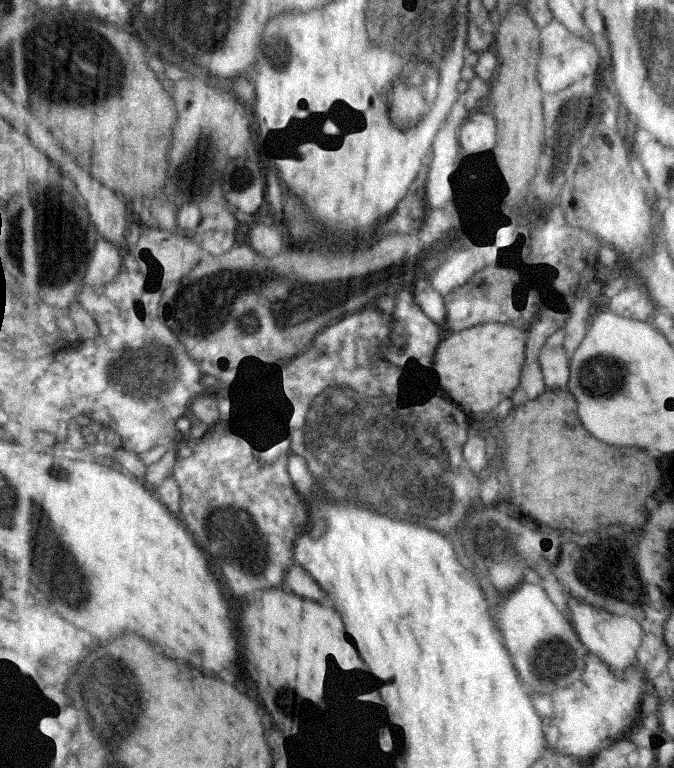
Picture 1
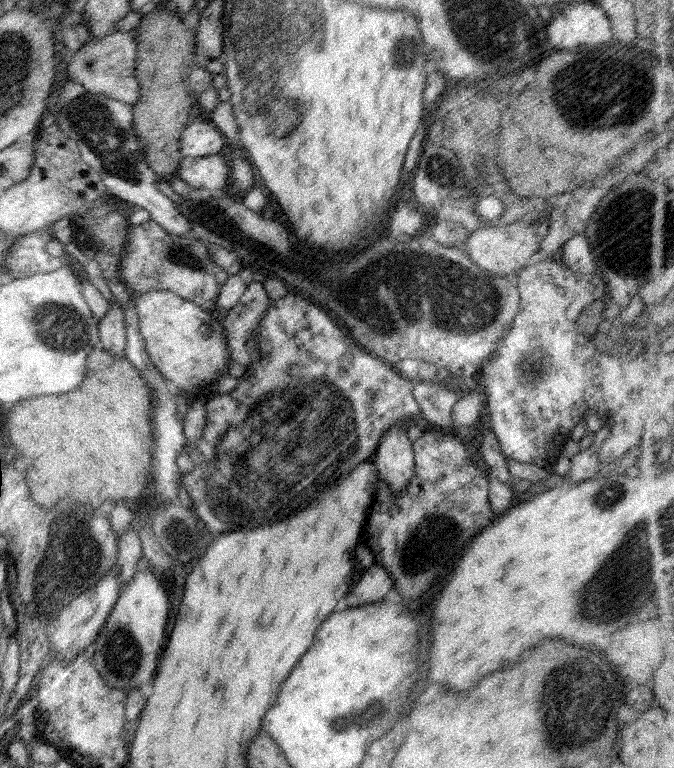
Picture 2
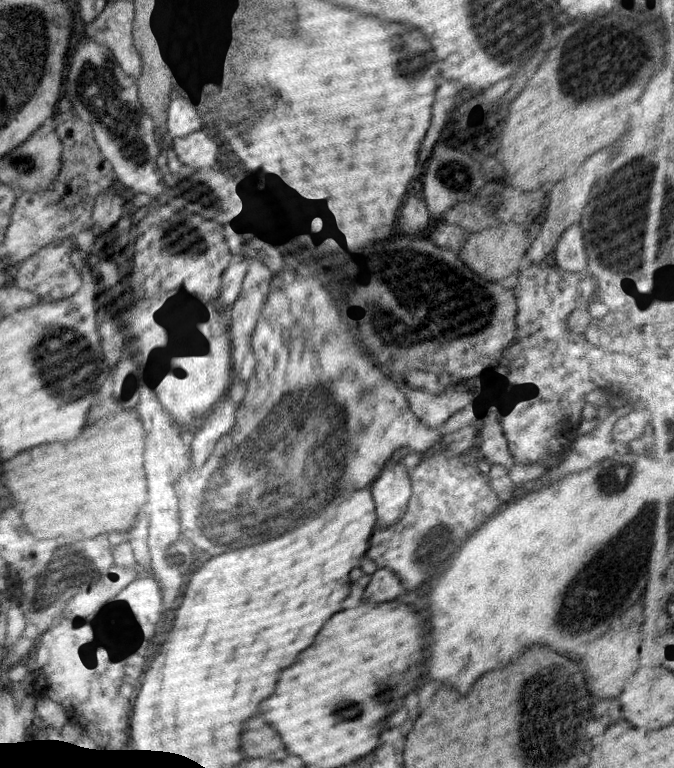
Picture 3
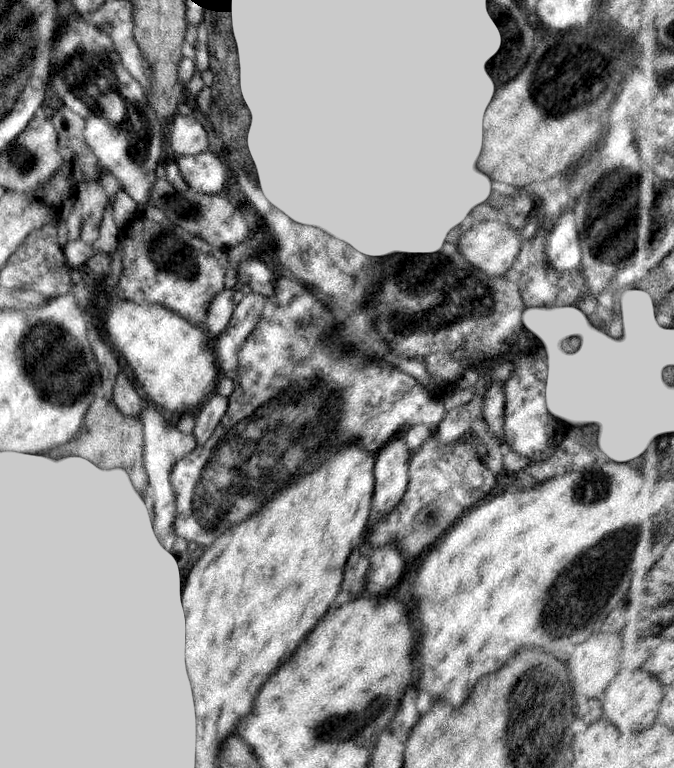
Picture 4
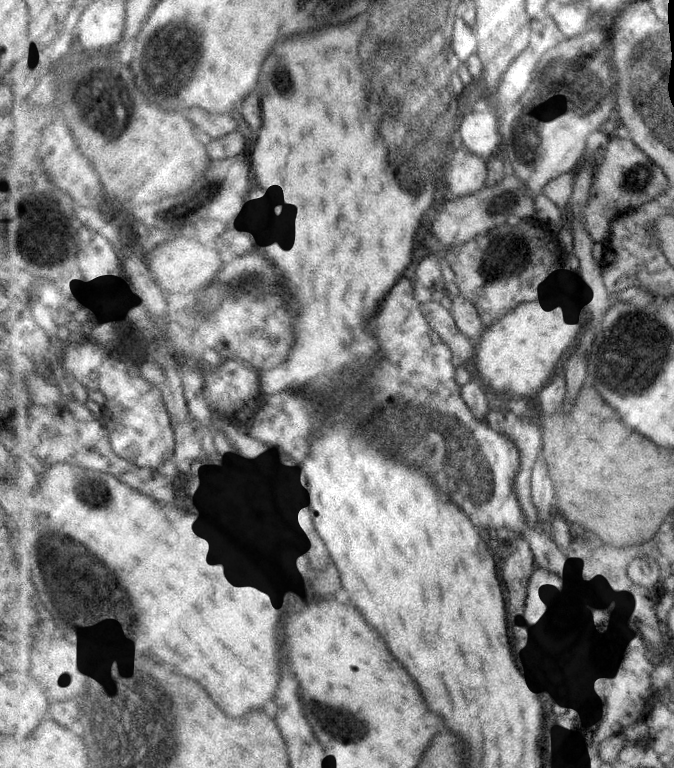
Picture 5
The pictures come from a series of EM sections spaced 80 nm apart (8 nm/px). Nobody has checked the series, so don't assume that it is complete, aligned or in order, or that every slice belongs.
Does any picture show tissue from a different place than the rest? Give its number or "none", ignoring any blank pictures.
none

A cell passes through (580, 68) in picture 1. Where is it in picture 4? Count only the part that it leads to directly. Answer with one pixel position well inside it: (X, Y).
(115, 20)

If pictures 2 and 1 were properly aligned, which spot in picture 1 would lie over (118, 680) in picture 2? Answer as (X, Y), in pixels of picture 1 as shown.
(562, 674)

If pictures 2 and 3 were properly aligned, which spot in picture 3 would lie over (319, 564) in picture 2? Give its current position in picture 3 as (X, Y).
(323, 578)

